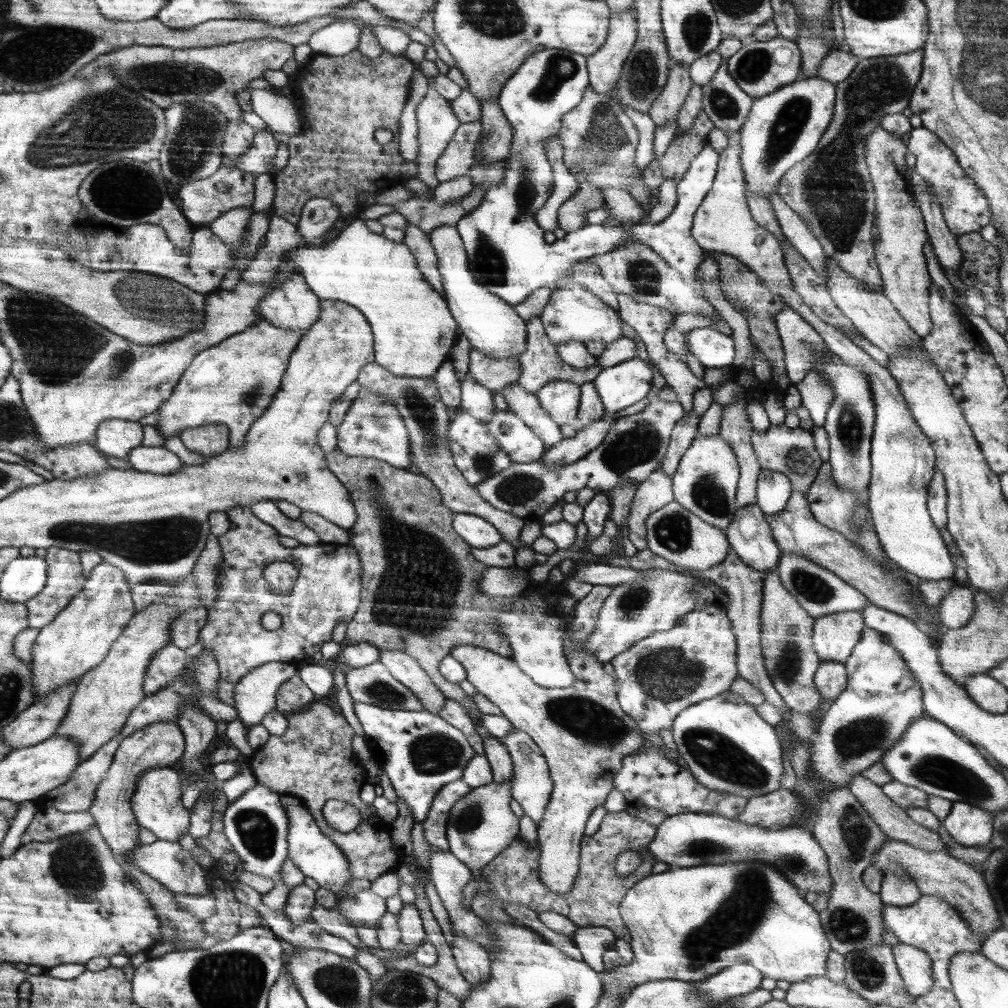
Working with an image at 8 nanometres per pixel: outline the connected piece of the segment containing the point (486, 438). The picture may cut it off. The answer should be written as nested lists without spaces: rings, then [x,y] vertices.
[[[462,410],[452,413],[448,427],[449,449],[453,453],[453,460],[470,484],[476,486],[482,480],[502,472],[514,463],[506,453],[499,449],[498,443],[483,423],[468,412]]]

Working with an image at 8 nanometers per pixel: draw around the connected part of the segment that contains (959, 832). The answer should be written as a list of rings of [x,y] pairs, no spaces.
[[[955,802],[942,826],[961,845],[976,846],[991,842],[993,816],[974,805]]]

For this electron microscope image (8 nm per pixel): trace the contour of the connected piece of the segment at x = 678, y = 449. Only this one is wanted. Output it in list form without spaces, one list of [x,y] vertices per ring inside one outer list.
[[[692,408],[691,411],[685,411],[685,415],[680,422],[673,428],[672,438],[664,460],[661,462],[662,469],[668,476],[673,476],[676,472],[678,463],[686,449],[691,445],[691,442],[696,438],[698,425],[700,424],[701,416],[696,414]]]

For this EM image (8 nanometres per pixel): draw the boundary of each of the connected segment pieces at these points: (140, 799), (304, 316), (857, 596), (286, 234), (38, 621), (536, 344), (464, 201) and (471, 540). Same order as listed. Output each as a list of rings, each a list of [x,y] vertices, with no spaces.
[[[172,767],[155,768],[143,772],[137,778],[137,788],[132,798],[134,816],[137,816],[140,828],[147,828],[159,839],[177,843],[179,836],[187,833],[192,822],[190,810],[182,805],[183,789],[180,776]]]
[[[301,273],[293,274],[287,282],[278,284],[271,294],[267,294],[259,307],[262,314],[261,320],[272,322],[272,324],[283,328],[284,330],[307,331],[307,328],[318,320],[320,314],[320,297],[312,292],[312,289],[306,284],[305,278]]]
[[[784,552],[784,554],[781,554],[776,571],[787,593],[796,599],[798,604],[815,619],[835,612],[860,611],[861,608],[871,603],[864,594],[858,592],[842,578],[832,574],[827,568],[810,562],[804,556],[798,556],[798,554],[792,554],[792,552]]]
[[[270,216],[270,227],[265,245],[257,251],[253,262],[240,274],[249,283],[275,283],[277,266],[283,260],[287,250],[305,246],[304,237],[298,232],[295,223],[288,222],[279,216]]]
[[[57,547],[48,548],[47,551],[45,558],[48,566],[48,580],[46,580],[46,586],[25,603],[28,606],[28,623],[30,628],[41,629],[49,625],[56,618],[56,615],[70,604],[70,601],[74,599],[74,596],[82,590],[84,583],[86,583],[77,552]]]
[[[540,317],[530,318],[526,320],[526,348],[524,352],[520,354],[517,358],[521,362],[521,376],[516,382],[523,388],[526,392],[531,392],[537,394],[542,387],[550,384],[554,381],[568,381],[574,384],[582,385],[587,382],[593,382],[595,378],[603,371],[603,368],[598,364],[594,363],[592,366],[586,367],[585,369],[577,369],[561,359],[558,356],[557,349],[551,343],[545,328],[540,322]]]
[[[473,188],[458,202],[438,204],[432,196],[426,200],[414,198],[395,202],[395,211],[405,216],[408,223],[421,228],[429,235],[434,228],[442,225],[457,226],[459,220],[471,213],[484,198],[486,188]]]
[[[469,513],[454,514],[453,529],[472,548],[490,548],[504,540],[485,517]]]

